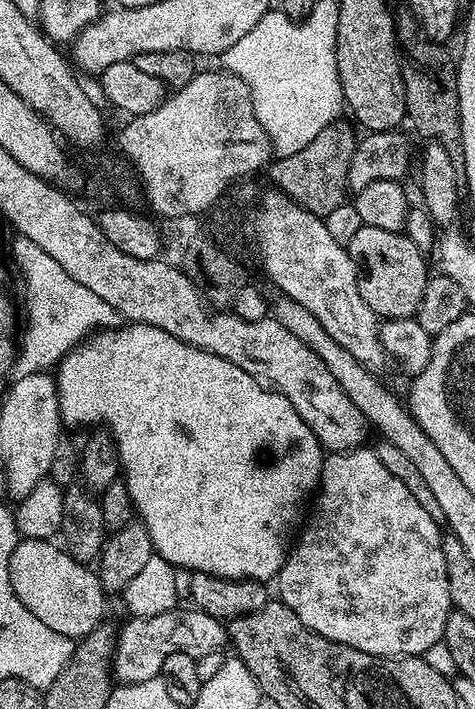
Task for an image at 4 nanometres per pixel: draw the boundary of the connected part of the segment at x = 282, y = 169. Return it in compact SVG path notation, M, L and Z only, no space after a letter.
M337 122L324 128L310 146L302 146L298 154L281 156L273 159L267 165L266 173L273 180L275 187L285 196L292 197L297 204L301 204L306 210L310 210L321 218L328 216L334 206L345 203L349 195L347 171L350 168L350 160L354 155L357 134L352 133L351 123Z

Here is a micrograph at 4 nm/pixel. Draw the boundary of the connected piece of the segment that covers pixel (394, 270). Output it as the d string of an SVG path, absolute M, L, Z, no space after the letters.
M364 226L350 238L346 247L354 262L358 294L362 294L362 302L370 306L374 315L384 320L413 319L422 302L422 290L426 290L430 269L424 261L427 260L425 253L414 246L412 239L403 232Z

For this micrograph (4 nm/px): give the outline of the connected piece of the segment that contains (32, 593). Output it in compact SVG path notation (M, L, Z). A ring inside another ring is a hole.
M21 539L10 554L10 586L14 586L18 602L22 602L38 622L79 642L106 620L106 593L99 575L90 569L88 564L79 564L59 543Z

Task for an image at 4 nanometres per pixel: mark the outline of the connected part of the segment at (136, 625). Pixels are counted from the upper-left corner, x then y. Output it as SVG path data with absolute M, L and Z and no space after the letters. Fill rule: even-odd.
M177 606L168 613L153 616L138 616L129 619L125 628L119 629L116 637L116 653L112 656L112 672L117 681L137 684L159 677L162 662L170 654L190 654L203 658L215 648L229 643L228 630L223 620L216 620L210 614L200 612L195 606Z

